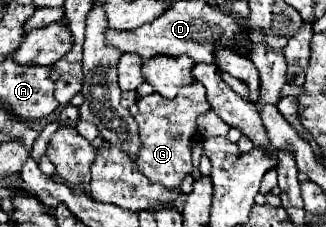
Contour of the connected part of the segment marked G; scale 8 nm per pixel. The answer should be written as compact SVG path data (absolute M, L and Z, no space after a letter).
M190 83L180 89L176 99L168 101L158 93L140 97L136 103L138 107L138 125L140 125L140 141L142 149L138 153L138 169L144 173L152 183L162 183L166 187L182 185L184 177L192 173L192 137L198 129L196 119L200 113L210 111L210 103L206 101L206 91L202 83Z

